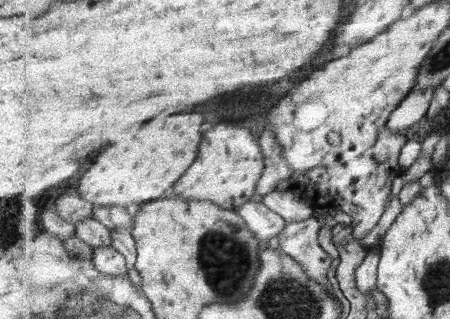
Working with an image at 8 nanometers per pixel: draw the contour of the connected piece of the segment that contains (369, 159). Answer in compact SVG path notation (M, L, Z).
M388 123L378 132L374 147L364 151L360 157L348 163L318 165L308 169L306 175L310 180L316 179L315 201L324 209L333 208L350 216L355 237L360 240L377 227L392 197L392 183L396 177L404 176L406 168L400 165L402 148L409 142L408 137L399 131L388 129Z

